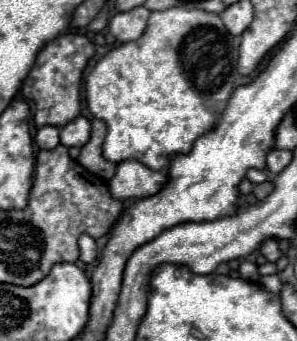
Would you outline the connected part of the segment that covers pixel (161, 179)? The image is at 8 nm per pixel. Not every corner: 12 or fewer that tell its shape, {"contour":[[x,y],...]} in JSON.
{"contour":[[121,161],[109,189],[117,199],[151,197],[167,173]]}

